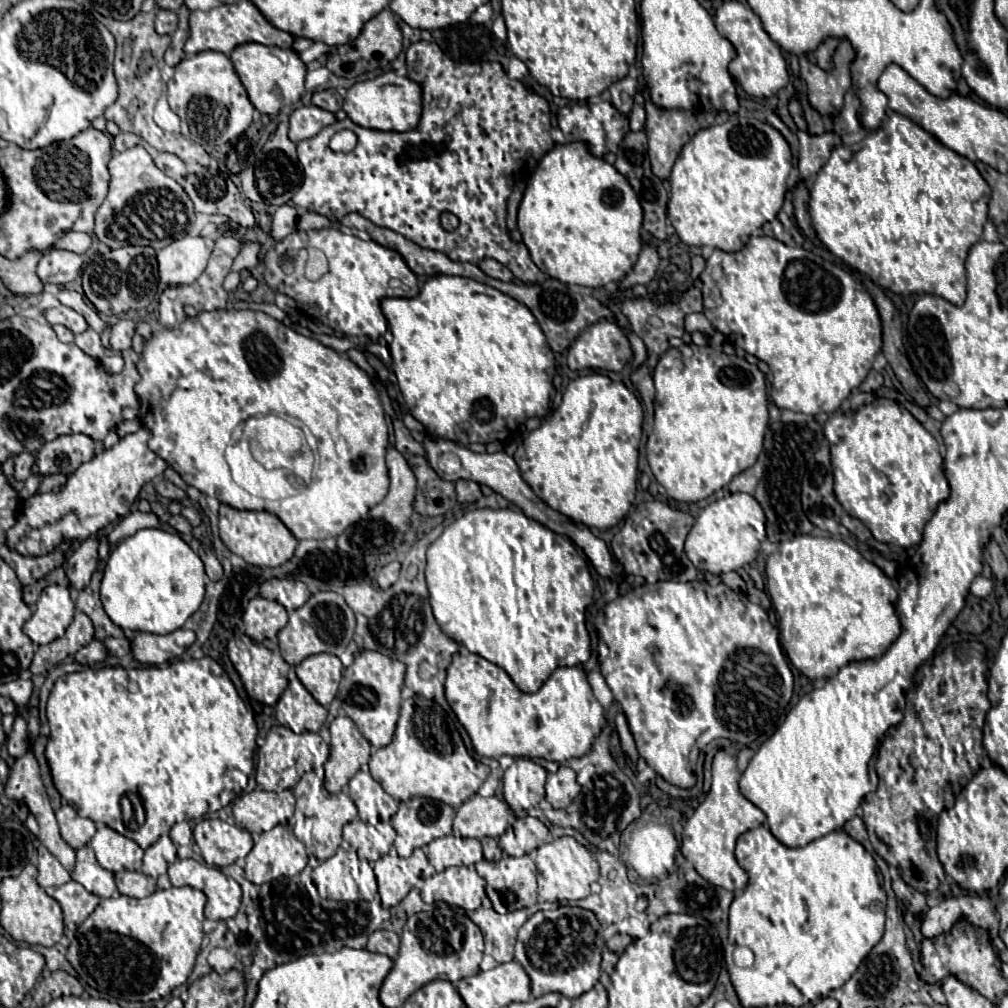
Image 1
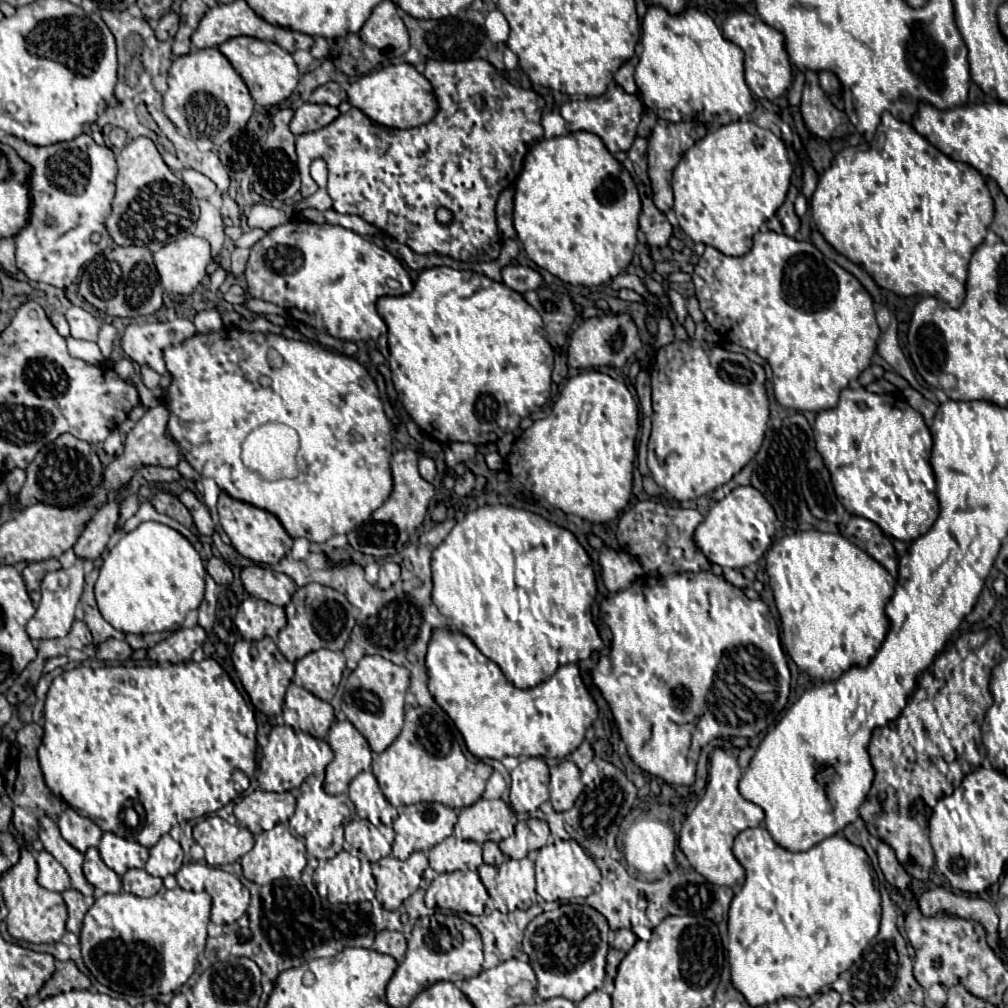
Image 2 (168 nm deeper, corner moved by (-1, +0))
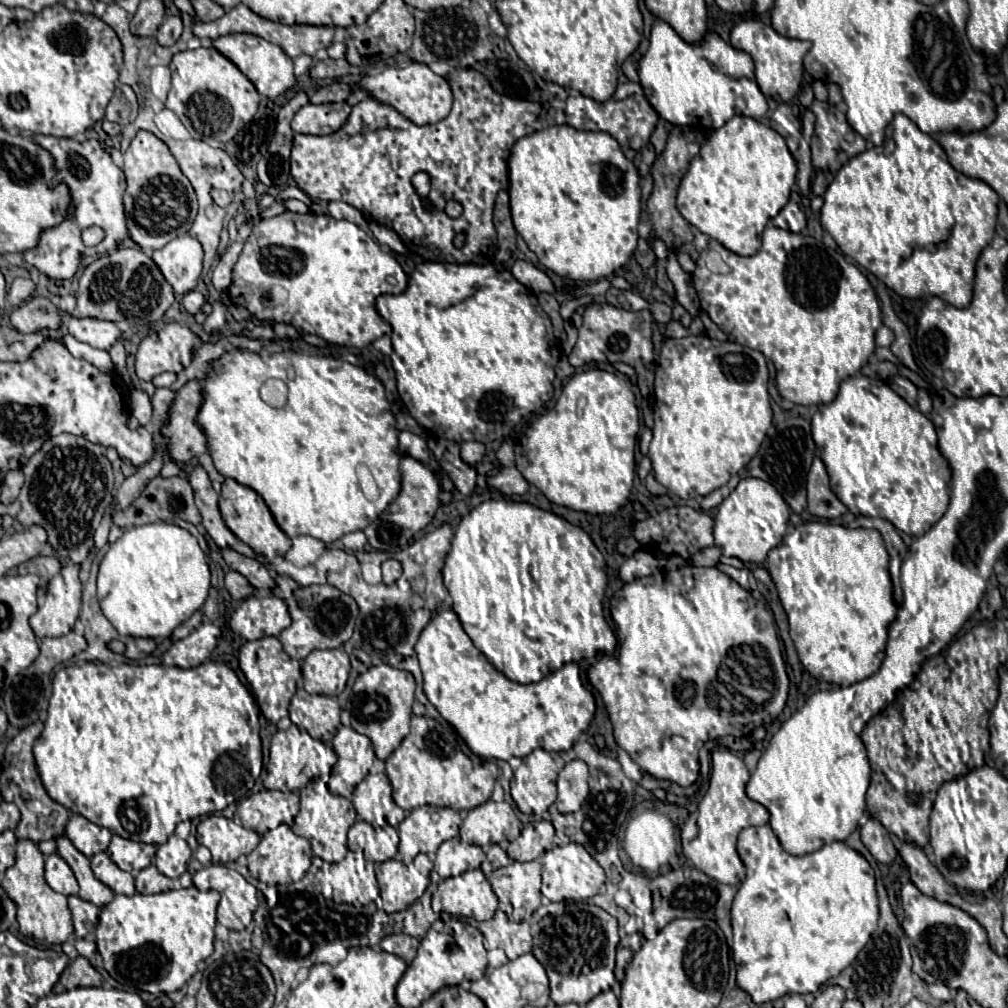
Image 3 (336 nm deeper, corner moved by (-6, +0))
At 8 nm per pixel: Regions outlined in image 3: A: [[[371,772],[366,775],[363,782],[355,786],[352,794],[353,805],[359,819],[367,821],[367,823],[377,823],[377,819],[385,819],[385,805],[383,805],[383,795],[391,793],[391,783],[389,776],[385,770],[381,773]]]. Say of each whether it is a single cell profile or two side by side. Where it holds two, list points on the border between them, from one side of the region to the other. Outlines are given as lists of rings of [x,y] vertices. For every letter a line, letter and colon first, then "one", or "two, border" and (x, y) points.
A: one

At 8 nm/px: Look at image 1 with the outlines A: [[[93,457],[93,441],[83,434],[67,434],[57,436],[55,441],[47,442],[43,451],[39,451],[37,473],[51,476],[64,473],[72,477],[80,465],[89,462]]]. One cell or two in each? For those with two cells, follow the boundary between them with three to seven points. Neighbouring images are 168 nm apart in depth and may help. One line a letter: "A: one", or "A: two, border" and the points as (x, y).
A: one

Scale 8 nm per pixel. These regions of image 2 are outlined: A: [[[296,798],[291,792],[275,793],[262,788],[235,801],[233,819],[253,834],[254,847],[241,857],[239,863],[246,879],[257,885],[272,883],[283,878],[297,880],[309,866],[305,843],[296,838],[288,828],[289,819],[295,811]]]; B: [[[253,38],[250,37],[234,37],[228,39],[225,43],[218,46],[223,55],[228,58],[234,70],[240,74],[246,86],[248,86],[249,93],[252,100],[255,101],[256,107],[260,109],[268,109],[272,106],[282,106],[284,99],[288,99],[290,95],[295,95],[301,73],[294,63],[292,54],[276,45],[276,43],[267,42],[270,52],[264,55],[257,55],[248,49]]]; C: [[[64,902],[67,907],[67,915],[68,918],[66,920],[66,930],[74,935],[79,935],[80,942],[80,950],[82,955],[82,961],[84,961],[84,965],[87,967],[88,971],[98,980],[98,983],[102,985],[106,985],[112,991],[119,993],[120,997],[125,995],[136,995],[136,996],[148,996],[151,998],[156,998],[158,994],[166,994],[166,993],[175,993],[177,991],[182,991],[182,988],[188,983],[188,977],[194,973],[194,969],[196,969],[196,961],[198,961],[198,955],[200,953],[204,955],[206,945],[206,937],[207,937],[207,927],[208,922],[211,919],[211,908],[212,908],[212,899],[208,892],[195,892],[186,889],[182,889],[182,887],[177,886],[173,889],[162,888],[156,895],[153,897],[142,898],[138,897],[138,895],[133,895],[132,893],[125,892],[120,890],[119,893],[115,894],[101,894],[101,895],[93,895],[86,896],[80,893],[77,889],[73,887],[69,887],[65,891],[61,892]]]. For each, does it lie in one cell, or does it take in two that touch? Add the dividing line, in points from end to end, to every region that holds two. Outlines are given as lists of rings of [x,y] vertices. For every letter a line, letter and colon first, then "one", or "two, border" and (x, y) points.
A: two, border (287, 825), (278, 823), (271, 828), (253, 834)
B: one
C: two, border (96, 895), (94, 901), (85, 912), (79, 934)

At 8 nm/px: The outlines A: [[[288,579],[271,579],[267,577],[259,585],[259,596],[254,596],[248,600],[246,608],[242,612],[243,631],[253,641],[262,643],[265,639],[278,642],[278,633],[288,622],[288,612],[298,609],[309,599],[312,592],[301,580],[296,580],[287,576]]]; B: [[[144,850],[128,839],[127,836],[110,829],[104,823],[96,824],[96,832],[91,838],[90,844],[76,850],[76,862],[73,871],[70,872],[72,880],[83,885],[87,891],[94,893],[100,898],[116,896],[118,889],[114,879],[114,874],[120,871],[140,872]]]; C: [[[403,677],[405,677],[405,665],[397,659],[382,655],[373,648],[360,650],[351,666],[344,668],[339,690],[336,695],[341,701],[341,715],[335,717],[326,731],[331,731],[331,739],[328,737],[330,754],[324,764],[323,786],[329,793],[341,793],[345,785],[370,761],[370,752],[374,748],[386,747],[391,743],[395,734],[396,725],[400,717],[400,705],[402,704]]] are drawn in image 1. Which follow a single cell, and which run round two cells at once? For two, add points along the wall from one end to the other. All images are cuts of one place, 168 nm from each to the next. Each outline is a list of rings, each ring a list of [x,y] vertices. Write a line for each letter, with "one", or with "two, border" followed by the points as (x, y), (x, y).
A: two, border (259, 596), (276, 600), (288, 611)
B: two, border (90, 844), (96, 860), (113, 874)
C: two, border (341, 714), (350, 718), (360, 734), (373, 748)

